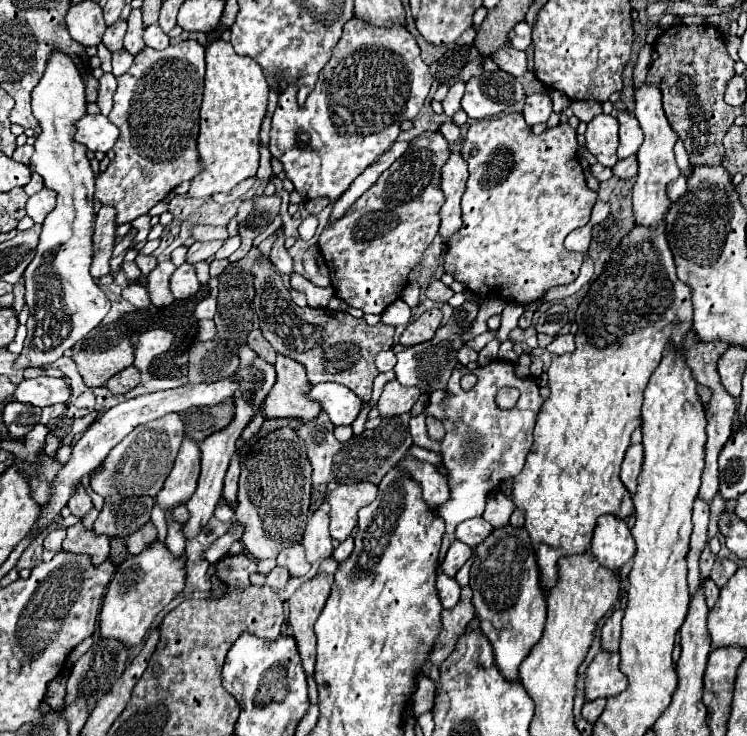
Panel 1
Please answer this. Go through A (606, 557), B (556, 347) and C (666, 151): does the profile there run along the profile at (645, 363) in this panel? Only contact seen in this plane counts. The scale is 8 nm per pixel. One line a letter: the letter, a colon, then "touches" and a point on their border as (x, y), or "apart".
A: touches (596, 525)
B: touches (569, 352)
C: touches (650, 227)

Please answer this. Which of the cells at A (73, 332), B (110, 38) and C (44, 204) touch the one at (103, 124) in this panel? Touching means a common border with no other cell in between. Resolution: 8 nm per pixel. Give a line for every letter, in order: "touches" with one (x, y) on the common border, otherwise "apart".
A: touches (75, 131)
B: apart
C: apart

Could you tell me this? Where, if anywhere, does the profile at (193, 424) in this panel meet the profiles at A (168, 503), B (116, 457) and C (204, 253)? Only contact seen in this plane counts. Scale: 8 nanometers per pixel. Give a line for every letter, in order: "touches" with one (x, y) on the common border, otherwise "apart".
A: touches (192, 439)
B: touches (183, 424)
C: apart

